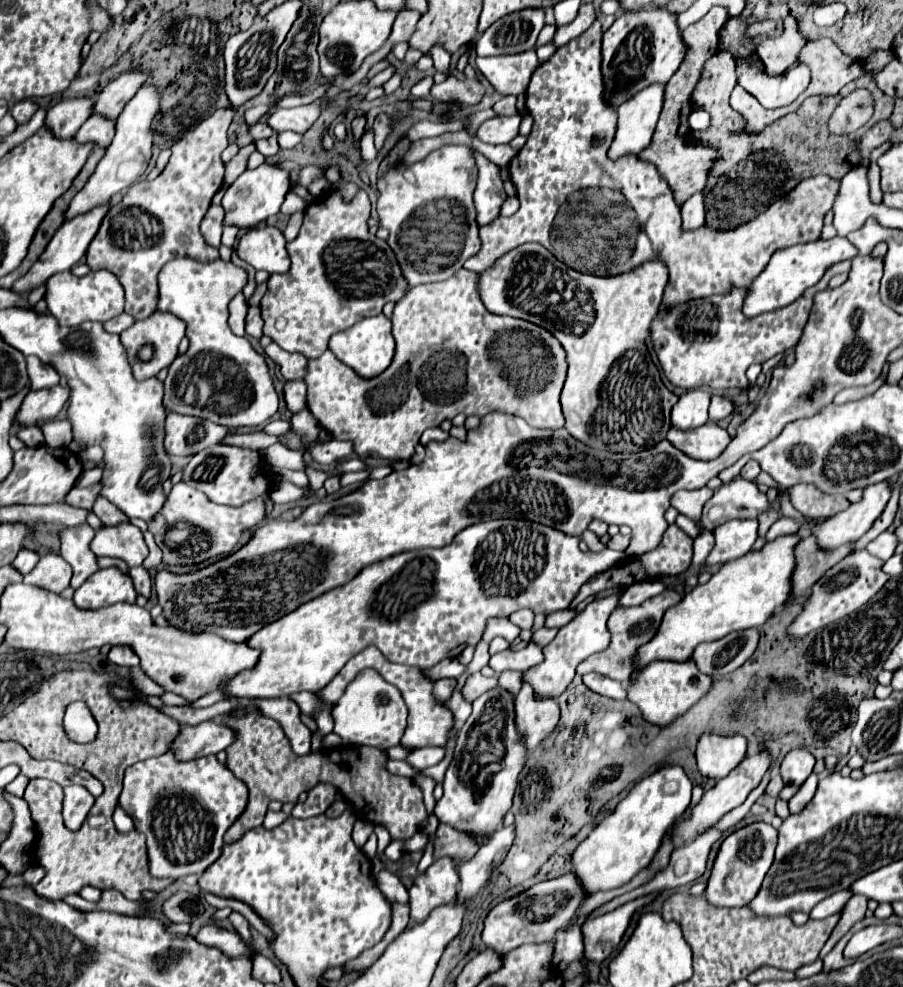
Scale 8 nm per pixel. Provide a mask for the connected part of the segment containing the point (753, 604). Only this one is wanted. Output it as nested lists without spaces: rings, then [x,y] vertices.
[[[797,535],[767,541],[761,551],[749,551],[725,563],[705,585],[693,587],[677,605],[667,609],[655,637],[637,649],[633,675],[653,661],[687,661],[703,641],[717,641],[727,633],[763,625],[789,597],[789,577],[795,567],[793,549],[797,541]]]

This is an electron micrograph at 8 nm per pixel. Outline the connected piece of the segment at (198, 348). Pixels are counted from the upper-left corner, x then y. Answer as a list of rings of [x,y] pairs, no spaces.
[[[173,259],[159,273],[159,307],[157,309],[179,315],[179,319],[187,323],[187,339],[189,339],[187,353],[177,357],[171,363],[167,379],[165,379],[163,403],[167,411],[211,419],[229,429],[257,427],[261,423],[267,423],[271,415],[277,411],[279,399],[277,399],[263,355],[259,355],[251,347],[247,337],[237,337],[227,325],[227,319],[229,319],[227,305],[235,297],[235,293],[243,289],[245,283],[247,283],[247,271],[233,263],[225,263],[221,259],[211,263],[199,263],[193,259]]]

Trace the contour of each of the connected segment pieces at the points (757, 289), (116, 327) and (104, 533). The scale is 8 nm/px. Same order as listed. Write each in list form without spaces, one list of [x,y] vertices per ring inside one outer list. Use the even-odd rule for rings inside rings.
[[[845,237],[819,239],[819,241],[813,241],[807,245],[793,245],[793,247],[777,249],[771,255],[771,261],[767,263],[767,267],[749,285],[745,301],[743,301],[743,315],[757,317],[761,313],[769,313],[769,311],[781,309],[781,307],[797,301],[805,289],[813,287],[823,277],[825,269],[831,263],[851,259],[855,255],[857,255],[857,249]]]
[[[123,313],[123,315],[115,317],[115,319],[109,319],[109,321],[105,323],[105,327],[107,327],[109,331],[113,331],[113,333],[121,333],[121,331],[125,331],[133,321],[135,321],[135,319],[131,319],[131,315]]]
[[[129,521],[111,527],[103,525],[91,541],[91,551],[97,555],[123,559],[129,567],[141,565],[149,553],[141,529]]]

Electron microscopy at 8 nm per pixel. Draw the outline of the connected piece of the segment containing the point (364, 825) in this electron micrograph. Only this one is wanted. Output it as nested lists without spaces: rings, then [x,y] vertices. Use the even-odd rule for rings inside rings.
[[[357,819],[355,827],[353,827],[353,841],[357,847],[363,847],[365,841],[369,839],[369,835],[373,833],[375,825],[371,821],[365,821],[365,819]]]

